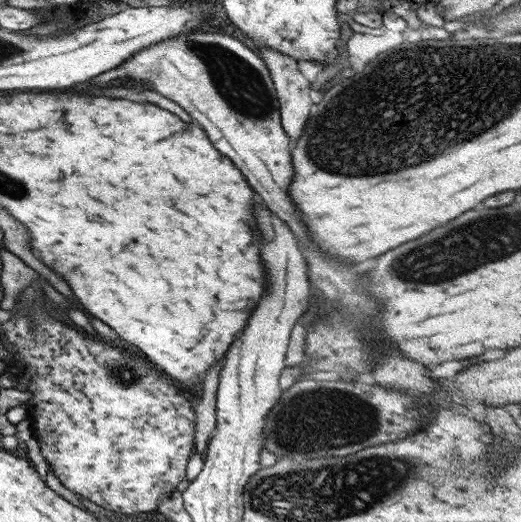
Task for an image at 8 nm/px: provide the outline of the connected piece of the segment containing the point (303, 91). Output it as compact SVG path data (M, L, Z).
M262 44L257 45L257 48L257 54L266 64L276 90L281 128L291 140L297 140L303 132L311 108L309 82L297 69L297 60L294 58Z

